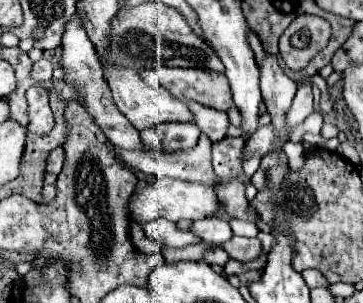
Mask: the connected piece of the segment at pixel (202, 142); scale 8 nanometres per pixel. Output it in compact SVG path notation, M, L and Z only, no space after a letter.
M200 135L196 147L190 150L158 153L118 149L118 157L124 165L138 169L142 173L212 185L218 179L212 168L211 146L212 141L206 135Z

